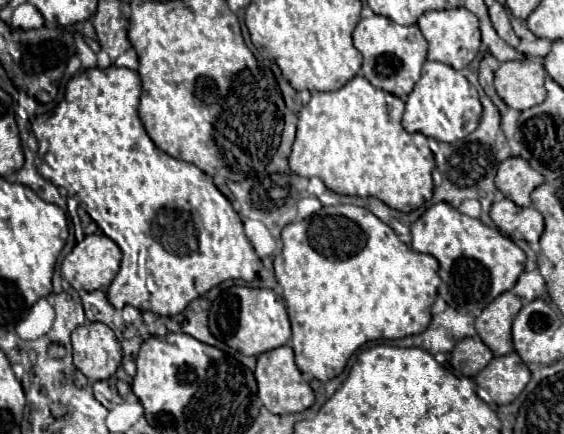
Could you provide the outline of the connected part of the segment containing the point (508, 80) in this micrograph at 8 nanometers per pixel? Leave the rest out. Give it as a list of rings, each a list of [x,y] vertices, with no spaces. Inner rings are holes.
[[[527,54],[523,60],[509,60],[495,72],[495,88],[503,102],[513,110],[527,110],[545,100],[543,58]]]

